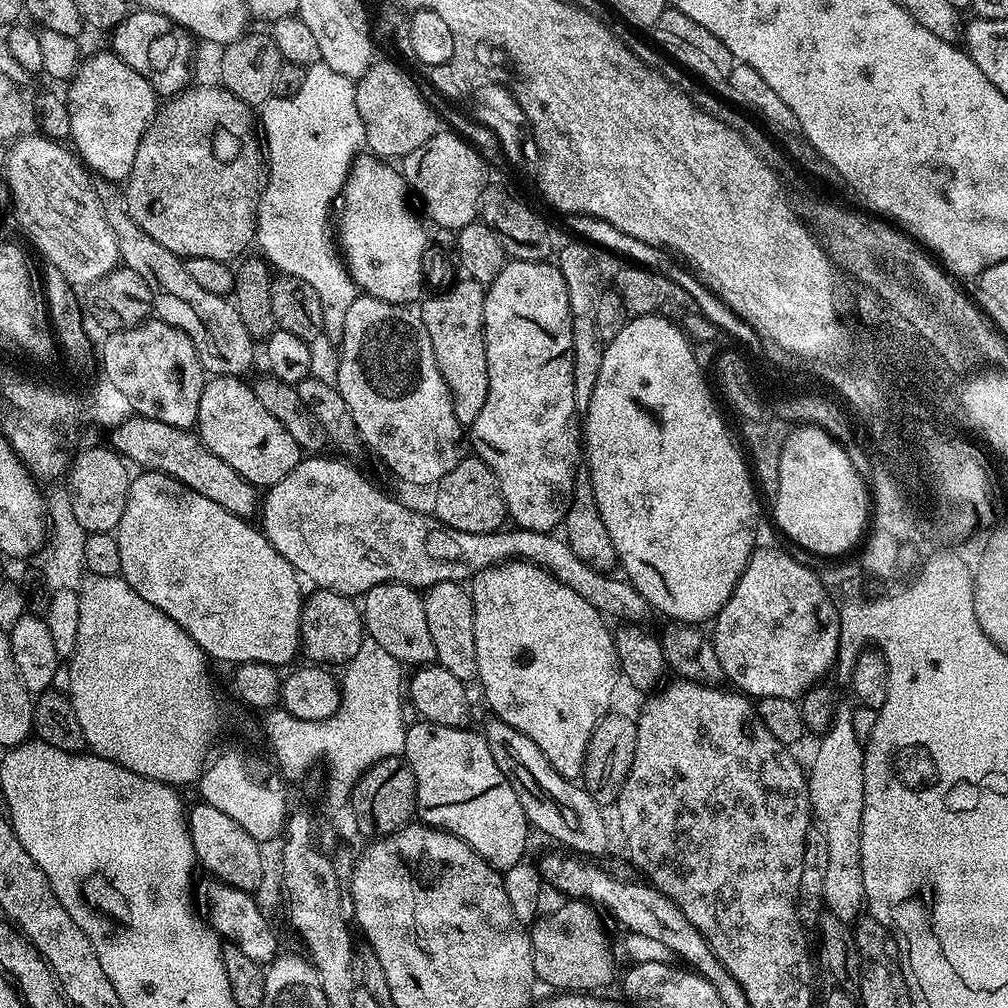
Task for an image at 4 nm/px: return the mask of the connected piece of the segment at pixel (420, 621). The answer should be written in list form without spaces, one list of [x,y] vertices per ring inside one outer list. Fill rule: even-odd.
[[[385,582],[374,586],[362,597],[364,627],[371,643],[383,646],[401,665],[431,665],[436,659],[434,638],[430,638],[430,625],[426,622],[423,595],[409,584]]]

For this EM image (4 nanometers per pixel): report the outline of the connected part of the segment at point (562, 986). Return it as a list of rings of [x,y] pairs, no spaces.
[[[569,899],[562,910],[541,915],[531,925],[532,957],[537,981],[541,985],[549,984],[552,990],[563,990],[568,994],[592,994],[596,988],[604,988],[612,980],[613,955],[610,953],[610,944],[604,938],[604,928],[600,925],[597,909],[583,901]]]

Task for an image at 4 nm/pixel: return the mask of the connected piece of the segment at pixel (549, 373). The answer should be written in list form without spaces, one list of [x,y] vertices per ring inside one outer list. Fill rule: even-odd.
[[[509,259],[492,284],[487,285],[484,293],[484,345],[486,346],[486,370],[490,374],[490,390],[486,394],[486,403],[478,413],[478,418],[470,426],[470,448],[498,478],[502,490],[504,505],[511,523],[518,528],[531,532],[552,532],[559,529],[568,513],[568,503],[572,500],[572,491],[576,481],[576,470],[582,464],[582,428],[578,423],[578,413],[574,402],[574,374],[572,373],[572,315],[566,294],[566,282],[559,267],[552,262],[539,260]]]

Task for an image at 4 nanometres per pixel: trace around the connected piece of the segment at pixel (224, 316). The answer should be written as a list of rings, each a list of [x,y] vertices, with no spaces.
[[[96,178],[92,184],[102,211],[116,235],[123,267],[137,272],[142,282],[150,286],[155,315],[190,338],[205,373],[212,376],[244,374],[252,364],[254,338],[246,330],[246,322],[242,322],[235,303],[228,296],[202,290],[202,286],[198,286],[198,282],[186,274],[184,260],[166,250],[166,246],[154,242],[154,238],[150,238],[150,234],[146,234],[146,230],[134,222],[124,197],[124,188],[117,181]]]

